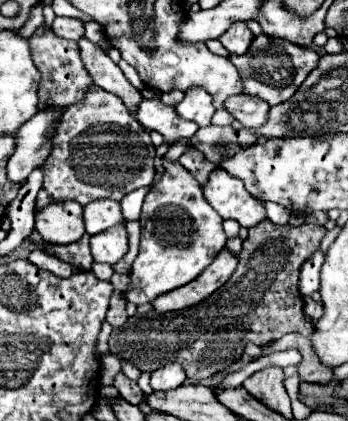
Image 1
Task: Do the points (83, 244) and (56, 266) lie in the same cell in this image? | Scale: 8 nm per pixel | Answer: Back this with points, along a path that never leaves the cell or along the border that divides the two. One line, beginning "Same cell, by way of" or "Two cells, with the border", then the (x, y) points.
Two cells, with the border (41, 247), (50, 255), (54, 255), (55, 257), (61, 259), (62, 261), (71, 264), (71, 266), (75, 270)

